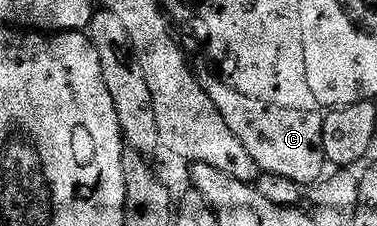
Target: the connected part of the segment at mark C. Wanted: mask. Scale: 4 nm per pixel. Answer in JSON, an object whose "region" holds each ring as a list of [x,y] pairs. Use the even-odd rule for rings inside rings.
{"region":[[[200,70],[197,78],[209,101],[213,101],[217,113],[221,113],[221,121],[225,121],[225,125],[229,125],[229,130],[233,132],[233,137],[245,145],[245,153],[253,157],[260,172],[289,177],[289,181],[300,185],[318,184],[324,178],[323,167],[325,168],[323,115],[313,111],[268,107],[261,101],[245,97],[218,74],[215,75]]]}

